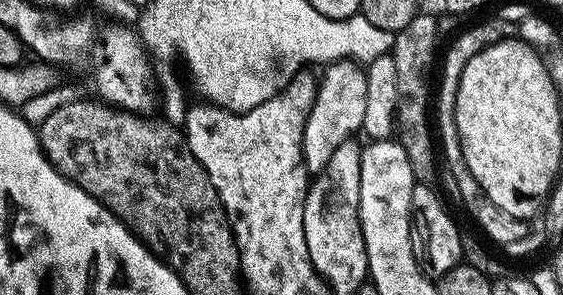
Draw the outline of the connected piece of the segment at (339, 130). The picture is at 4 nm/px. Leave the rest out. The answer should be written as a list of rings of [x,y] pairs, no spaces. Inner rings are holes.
[[[331,61],[325,66],[326,74],[318,81],[318,94],[312,111],[304,127],[302,140],[302,163],[307,174],[318,175],[325,170],[332,159],[333,152],[341,145],[347,144],[355,132],[361,130],[364,123],[364,110],[368,99],[366,70],[356,61]]]

